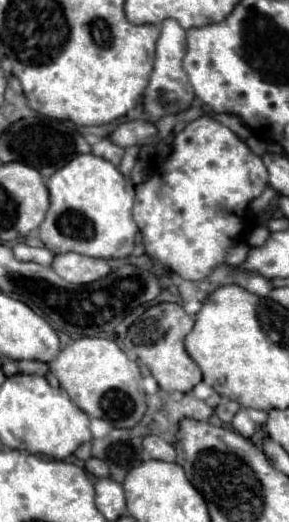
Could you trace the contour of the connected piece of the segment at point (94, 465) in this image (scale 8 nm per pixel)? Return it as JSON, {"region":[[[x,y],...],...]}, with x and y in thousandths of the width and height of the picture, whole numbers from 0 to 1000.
{"region":[[[311,877],[311,881],[298,881],[298,900],[311,904],[311,908],[325,908],[325,912],[339,912],[339,916],[374,916],[374,893],[353,885],[353,881],[339,881],[339,877]]]}

